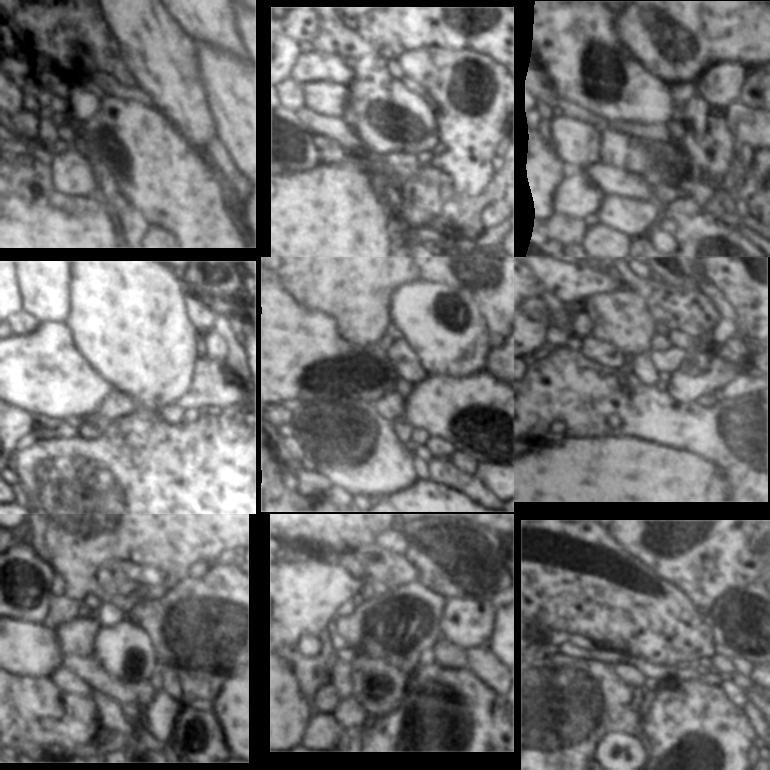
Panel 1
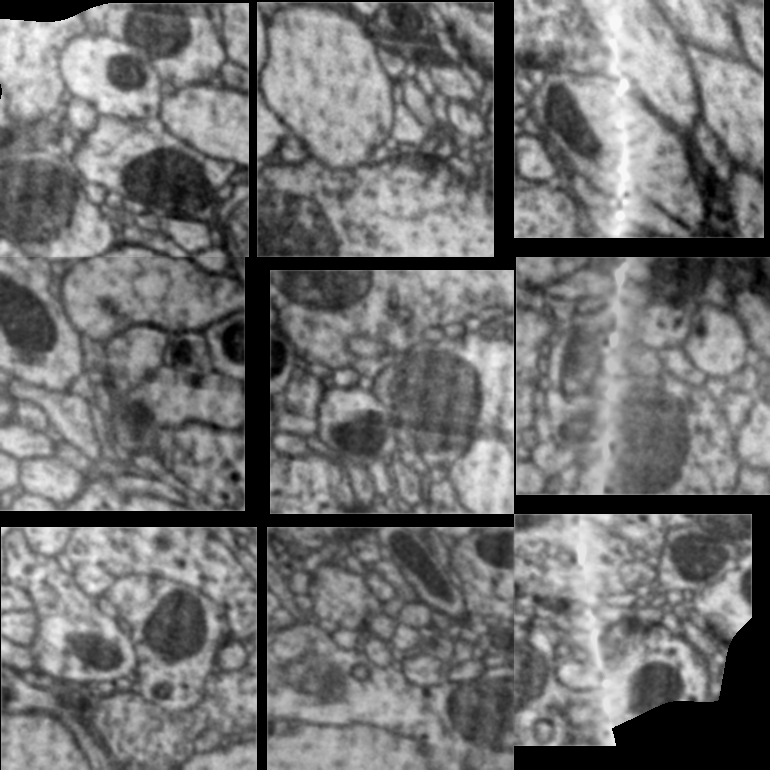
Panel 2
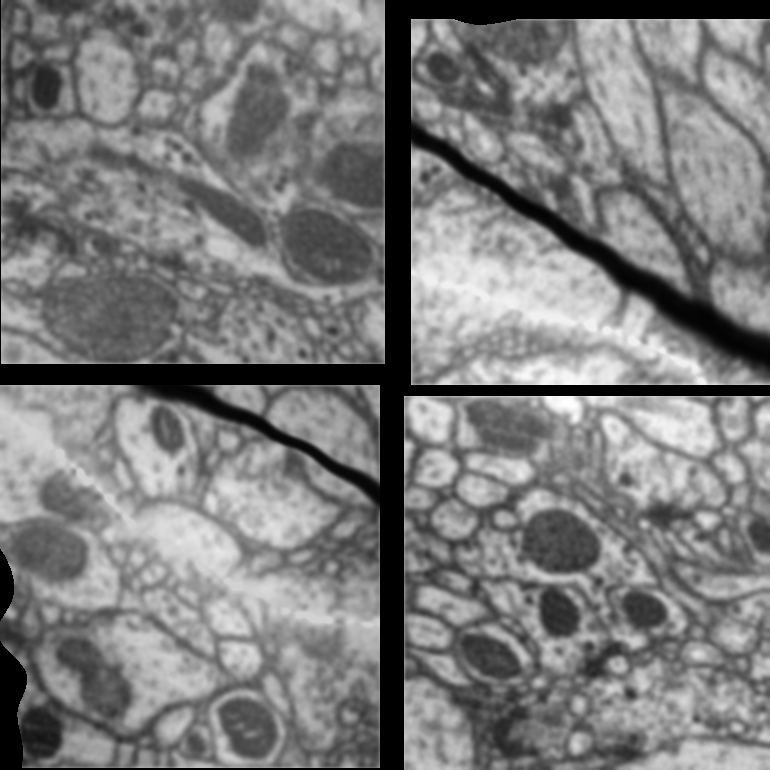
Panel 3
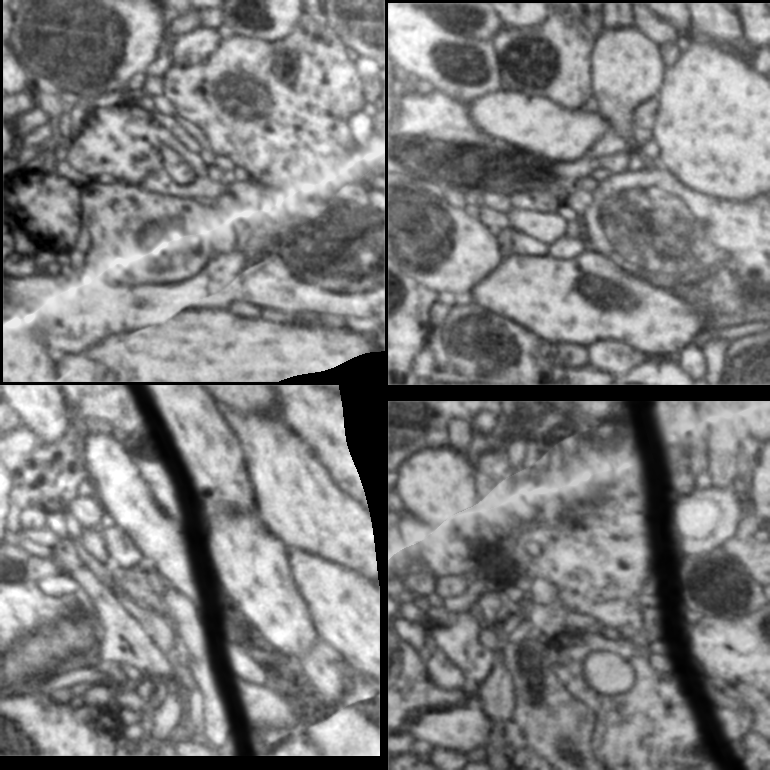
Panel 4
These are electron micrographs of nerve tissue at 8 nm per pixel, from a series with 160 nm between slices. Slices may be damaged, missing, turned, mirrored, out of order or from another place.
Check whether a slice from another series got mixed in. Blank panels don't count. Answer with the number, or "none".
none

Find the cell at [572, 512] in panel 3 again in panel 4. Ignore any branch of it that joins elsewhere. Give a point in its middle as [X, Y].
[128, 142]

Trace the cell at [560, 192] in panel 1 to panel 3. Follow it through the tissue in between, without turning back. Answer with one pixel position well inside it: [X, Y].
[437, 467]

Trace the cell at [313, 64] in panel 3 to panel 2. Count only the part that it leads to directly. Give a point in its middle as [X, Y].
[674, 360]

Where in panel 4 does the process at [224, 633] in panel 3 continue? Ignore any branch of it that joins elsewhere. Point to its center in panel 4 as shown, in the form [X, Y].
[548, 227]

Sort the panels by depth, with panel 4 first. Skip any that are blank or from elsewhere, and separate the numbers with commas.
4, 2, 1, 3

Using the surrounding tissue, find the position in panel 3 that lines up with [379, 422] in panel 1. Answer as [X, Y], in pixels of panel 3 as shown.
[97, 544]

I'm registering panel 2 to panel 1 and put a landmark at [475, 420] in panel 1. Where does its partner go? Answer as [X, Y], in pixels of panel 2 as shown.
[165, 177]

